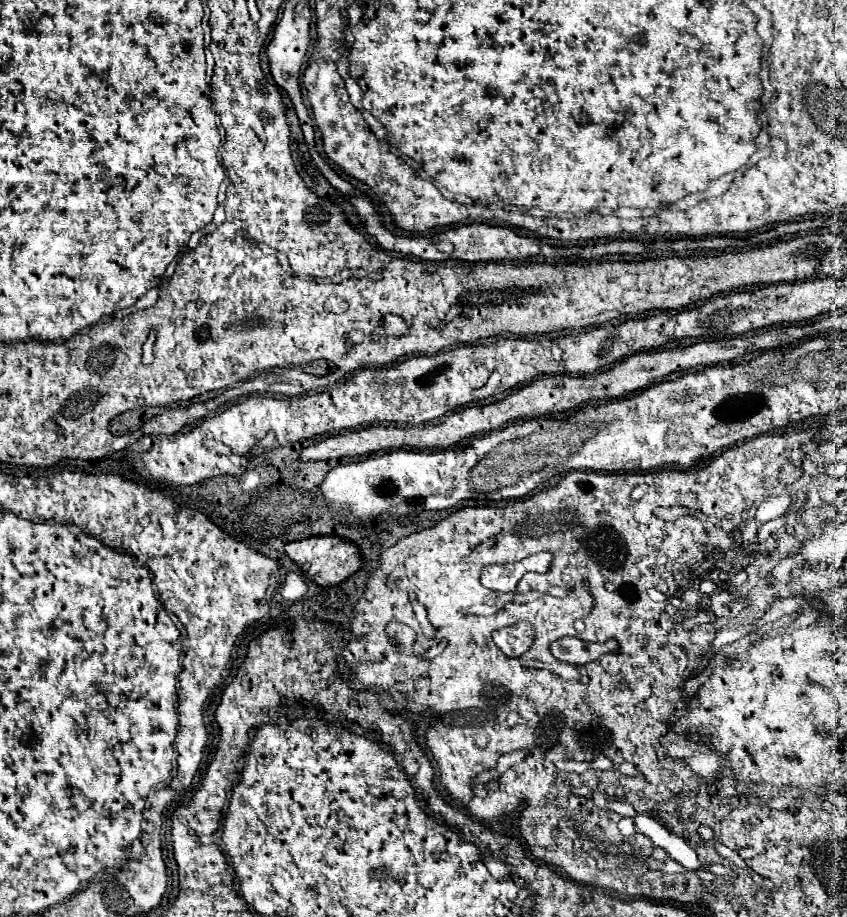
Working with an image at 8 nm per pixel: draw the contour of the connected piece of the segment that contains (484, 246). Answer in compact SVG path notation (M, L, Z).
M470 224L470 226L460 226L448 230L448 240L454 244L452 254L442 254L454 260L462 262L500 262L500 260L516 260L516 258L528 258L536 256L540 250L540 240L538 238L526 238L518 236L510 228L500 228L500 226L488 226L488 224Z

